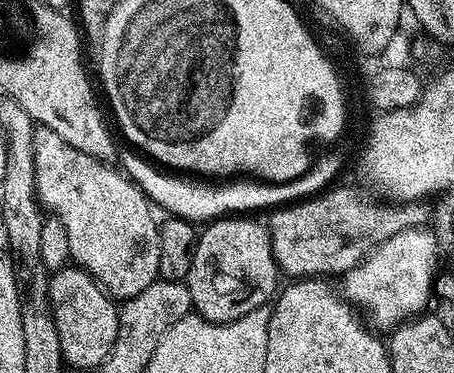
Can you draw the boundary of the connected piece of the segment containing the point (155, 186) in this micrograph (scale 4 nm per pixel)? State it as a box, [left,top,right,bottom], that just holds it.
[120,150,290,225]

